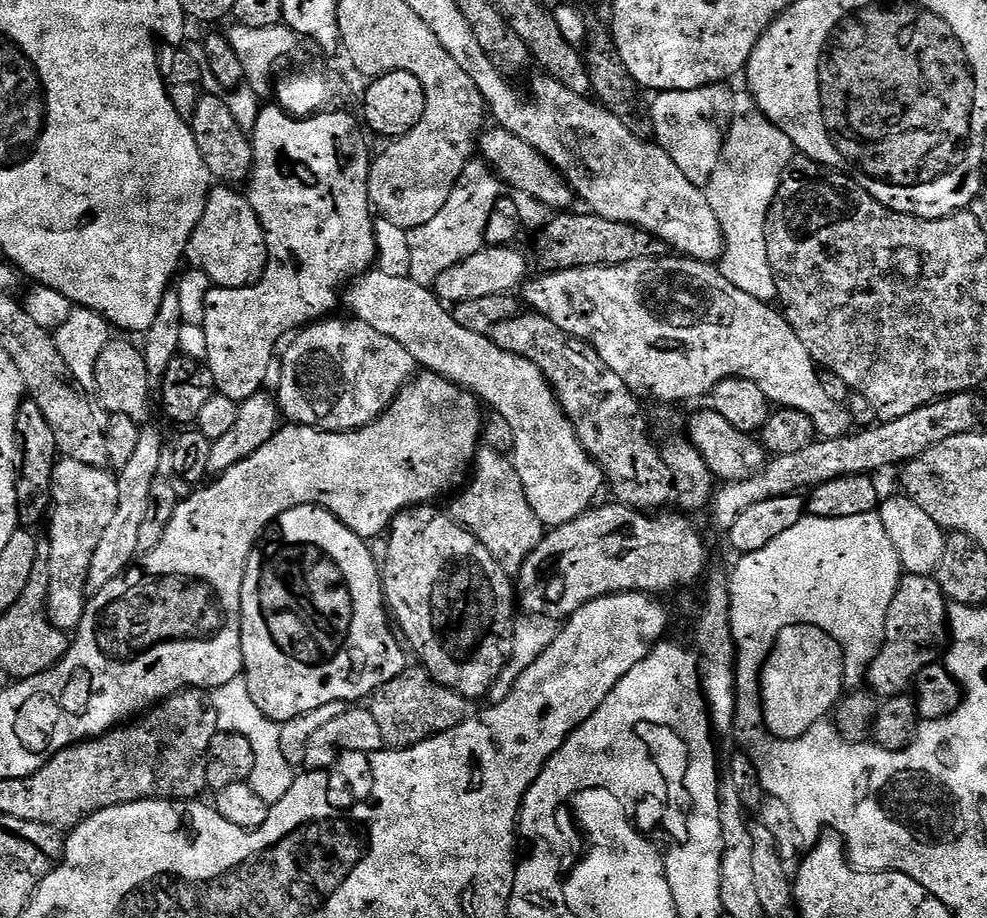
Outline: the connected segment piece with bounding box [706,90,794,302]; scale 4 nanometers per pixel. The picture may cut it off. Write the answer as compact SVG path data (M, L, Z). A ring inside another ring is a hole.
M732 92L732 117L728 119L728 131L724 133L722 154L714 174L710 178L706 195L718 226L724 235L724 255L718 261L726 282L734 282L738 290L765 302L777 299L776 279L768 265L766 250L766 222L768 211L776 197L782 178L782 170L792 161L794 149L790 138L762 114L751 92Z

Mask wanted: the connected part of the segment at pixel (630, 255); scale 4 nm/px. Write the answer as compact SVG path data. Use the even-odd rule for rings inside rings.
M556 214L551 217L550 223L539 233L536 240L536 252L540 255L541 269L544 272L561 272L571 268L609 268L626 262L639 260L654 260L669 255L667 244L659 240L654 234L642 230L626 222L610 222L610 218L602 218L595 214L588 216L568 216L572 214Z

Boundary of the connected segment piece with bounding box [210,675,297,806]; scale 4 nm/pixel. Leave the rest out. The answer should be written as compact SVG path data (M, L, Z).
M243 675L235 676L233 680L226 682L226 686L211 689L210 699L218 714L220 731L240 734L242 738L246 738L246 742L250 742L250 750L254 750L254 770L246 782L252 787L254 794L258 794L258 798L262 798L262 802L270 806L286 798L286 790L290 790L290 786L296 781L297 773L282 755L280 724L258 710L254 698L250 698L250 686L244 681Z

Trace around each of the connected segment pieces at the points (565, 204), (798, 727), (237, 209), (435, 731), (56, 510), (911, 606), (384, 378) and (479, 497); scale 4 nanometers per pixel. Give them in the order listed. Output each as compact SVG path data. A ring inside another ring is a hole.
M499 126L489 127L480 133L478 141L478 156L483 160L509 189L525 192L538 198L549 210L568 210L574 200L571 184L553 168L545 156L538 154L534 146L522 142L510 130Z
M809 624L786 626L776 635L776 645L760 669L760 711L764 714L763 727L769 736L778 740L797 740L807 736L814 725L821 723L824 716L833 711L845 695L844 651L826 630Z
M216 186L208 194L206 210L188 243L189 265L212 279L218 288L248 288L264 277L268 265L268 247L262 222L254 214L247 195L232 186Z
M422 666L415 667L405 667L398 678L386 682L370 697L370 710L382 729L385 749L418 746L430 738L446 734L446 730L454 730L454 726L458 726L470 715L469 701L454 690L442 686Z
M57 459L52 479L52 506L46 520L46 538L50 542L50 584L48 586L48 620L59 632L75 633L90 599L86 578L90 558L106 526L118 510L118 482L105 468L86 466L86 462Z
M901 575L900 585L894 594L894 602L890 602L890 610L886 618L886 634L884 645L874 658L874 662L868 667L866 684L877 697L889 700L895 696L905 695L915 685L918 674L926 670L926 666L937 663L941 659L946 648L946 641L950 636L948 627L948 614L950 611L949 601L944 591L940 589L940 583L932 576L909 576Z
M325 318L295 333L292 345L285 347L280 360L280 396L278 407L285 421L301 424L307 428L317 428L319 432L354 432L373 424L396 400L396 395L417 375L416 359L406 350L406 346L378 334L374 326L355 318L336 320Z
M481 447L476 453L474 471L460 494L450 507L452 519L490 550L490 558L498 562L509 578L519 576L526 558L530 558L532 551L544 540L546 525L534 514L526 490L522 490L522 478L518 478L518 470L511 459L493 448Z

